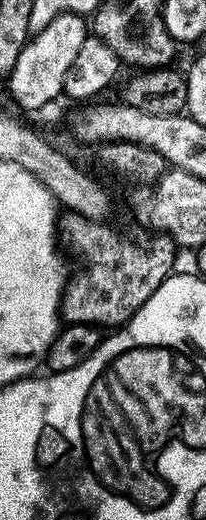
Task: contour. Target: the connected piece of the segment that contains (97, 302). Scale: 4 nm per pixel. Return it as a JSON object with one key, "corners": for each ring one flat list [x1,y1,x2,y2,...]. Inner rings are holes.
{"corners":[[66,213,60,219,60,235,70,242,76,254,82,255,86,268,69,276,62,293,61,318,67,324,91,323,99,329,117,329,129,323,131,317,160,289,160,285,175,270,176,244,168,235,151,234,151,239,137,243,110,228,109,222,97,223,83,215]]}

